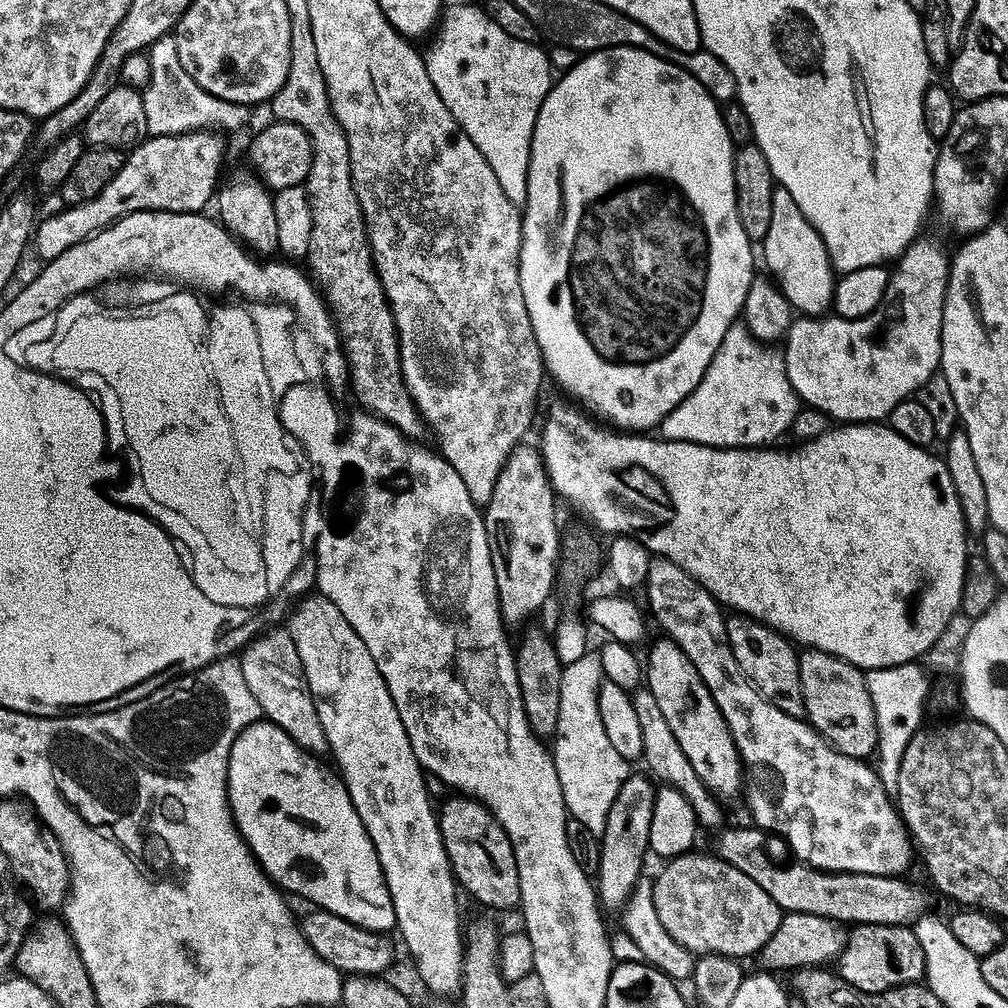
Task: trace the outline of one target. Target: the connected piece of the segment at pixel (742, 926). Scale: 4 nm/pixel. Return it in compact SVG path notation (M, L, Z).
M689 850L681 856L673 856L668 864L652 880L652 893L654 894L654 910L658 910L658 919L674 942L686 946L686 950L693 954L713 952L723 956L755 957L766 942L770 942L774 930L778 930L782 909L754 878L742 874L742 870L734 870L730 862L719 860L715 854L707 851L696 852Z

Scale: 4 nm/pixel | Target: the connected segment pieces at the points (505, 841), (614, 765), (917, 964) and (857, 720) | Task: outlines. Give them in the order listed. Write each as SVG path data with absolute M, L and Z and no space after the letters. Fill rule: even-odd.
M452 794L439 805L440 833L457 885L488 908L513 908L520 903L518 862L506 830L485 804L463 794Z
M585 654L571 661L565 667L562 686L560 687L560 705L558 706L558 726L556 735L550 744L552 761L558 770L558 782L562 782L564 804L568 807L569 817L586 826L598 838L604 835L606 818L610 814L610 806L622 786L622 782L630 774L630 764L614 750L610 738L606 738L606 729L602 727L602 714L598 714L598 690L602 683L602 671L599 655Z
M858 924L847 933L844 949L834 961L834 971L858 990L881 992L895 984L915 984L925 979L924 955L911 927L903 924Z
M817 648L801 651L799 658L803 715L808 723L836 751L857 758L871 757L876 750L876 715L865 673L850 662Z

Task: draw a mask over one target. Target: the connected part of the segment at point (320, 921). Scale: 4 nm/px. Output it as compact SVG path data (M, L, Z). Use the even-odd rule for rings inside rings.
M308 910L299 921L300 931L304 933L306 942L330 966L334 966L341 974L348 976L380 976L392 964L392 944L387 935L371 932L365 928L354 926L338 914Z

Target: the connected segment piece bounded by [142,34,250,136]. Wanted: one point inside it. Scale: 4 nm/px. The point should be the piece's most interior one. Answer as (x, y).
(174, 103)

